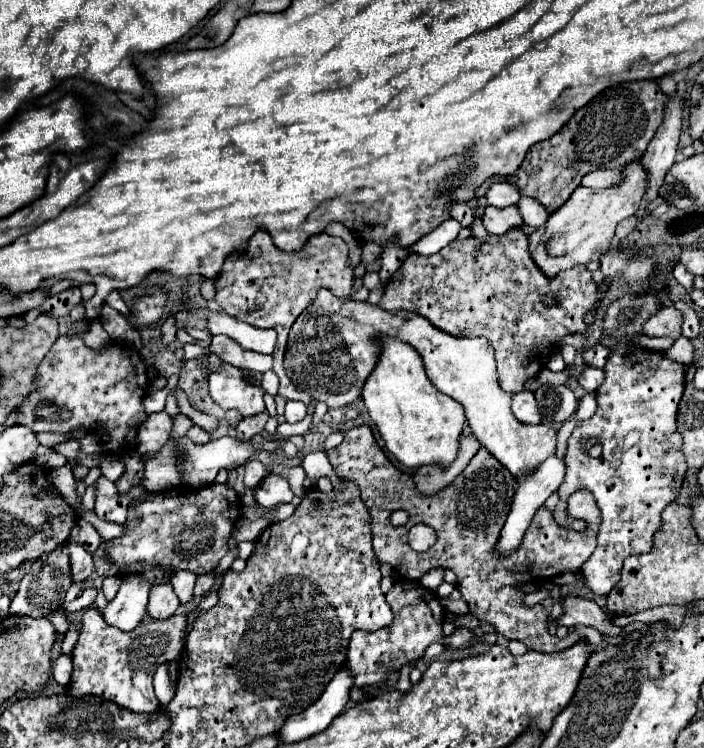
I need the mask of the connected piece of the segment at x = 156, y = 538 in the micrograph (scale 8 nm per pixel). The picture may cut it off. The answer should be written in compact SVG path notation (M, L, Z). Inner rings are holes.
M217 484L217 486L207 486L207 488L199 488L203 492L207 492L203 498L199 496L197 492L197 498L185 498L177 510L173 510L171 514L149 514L149 516L143 516L139 514L139 504L137 504L137 512L129 514L127 518L127 534L121 536L121 538L115 538L111 542L111 548L107 546L107 556L111 562L115 562L121 572L127 572L127 574L133 574L137 570L137 562L147 562L151 566L163 566L165 570L179 570L179 568L185 568L185 570L191 570L195 574L205 574L209 570L213 570L217 566L217 562L227 554L227 540L229 540L229 534L233 530L233 524L235 520L241 516L241 502L239 502L239 496L233 488L225 486L225 484Z

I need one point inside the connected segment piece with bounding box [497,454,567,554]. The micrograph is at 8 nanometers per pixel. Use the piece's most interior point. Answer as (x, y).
(533, 490)

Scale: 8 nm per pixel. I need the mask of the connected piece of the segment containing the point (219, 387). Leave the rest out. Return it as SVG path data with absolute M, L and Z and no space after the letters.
M223 364L217 372L211 372L209 374L209 394L211 398L223 408L223 410L229 410L229 408L235 408L239 410L243 416L255 416L259 412L265 410L265 404L263 404L263 388L259 386L253 386L249 382L243 380L239 368L231 366L231 364Z

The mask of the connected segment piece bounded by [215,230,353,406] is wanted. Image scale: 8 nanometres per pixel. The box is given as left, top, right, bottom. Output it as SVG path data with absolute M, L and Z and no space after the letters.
M257 230L249 240L247 240L247 248L245 252L231 252L219 272L219 276L215 278L215 286L217 286L217 304L233 318L247 322L251 326L257 328L273 328L279 336L277 336L277 346L273 352L273 372L279 376L279 396L283 396L285 400L301 400L305 406L309 406L311 396L307 396L307 392L297 392L297 388L291 384L291 380L285 376L283 370L283 352L285 352L285 342L287 342L287 334L289 328L293 326L293 322L297 320L297 316L315 300L315 294L319 288L329 288L335 296L339 298L349 298L351 294L351 286L353 286L353 268L349 266L349 248L341 238L333 238L327 234L315 234L311 236L305 246L299 252L285 252L279 250L271 236L265 230Z

